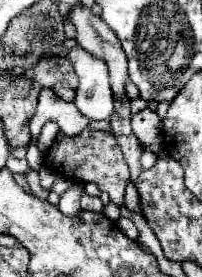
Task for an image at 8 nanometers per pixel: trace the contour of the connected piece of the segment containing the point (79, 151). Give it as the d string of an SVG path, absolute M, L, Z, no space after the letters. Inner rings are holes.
M86 128L74 138L68 138L58 132L50 154L46 152L46 156L44 156L46 166L48 166L48 158L50 158L52 170L64 172L68 178L74 178L80 182L94 182L94 184L98 184L98 188L102 192L110 194L110 200L116 206L124 206L124 188L130 180L130 172L128 172L128 164L122 158L120 146L116 144L116 140L86 140L86 136L94 136L94 130ZM118 152L120 152L120 156L118 156Z

